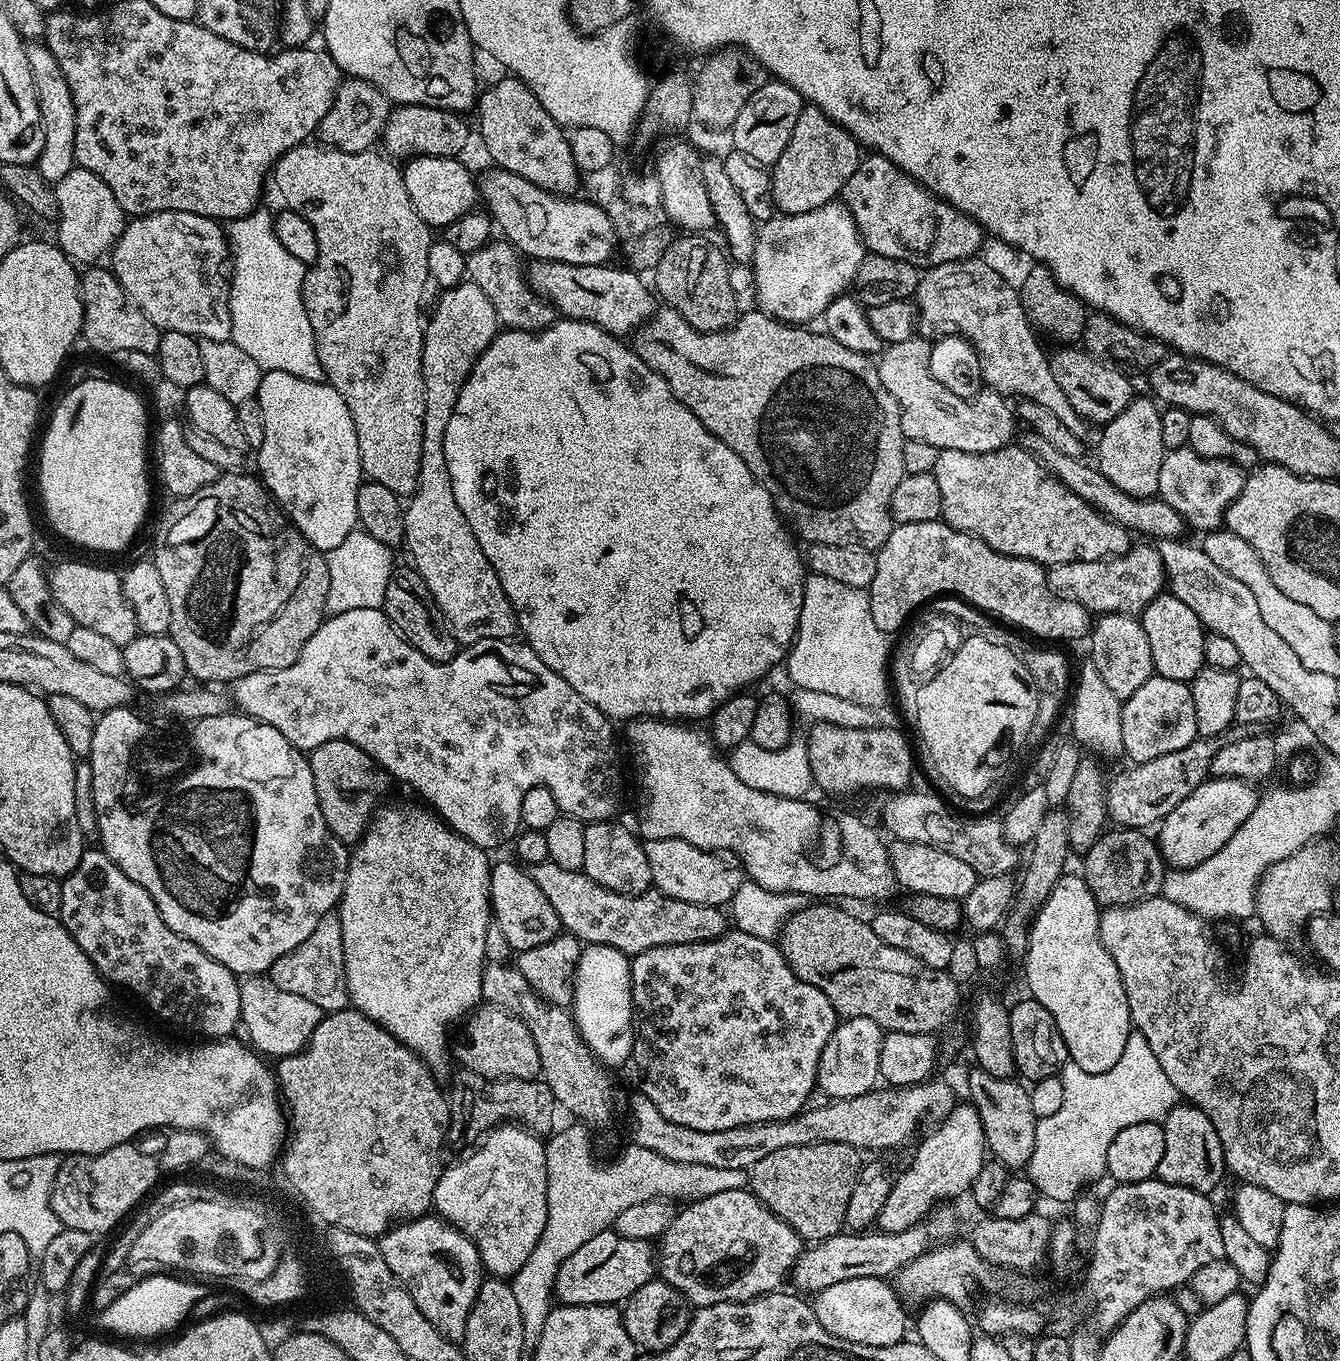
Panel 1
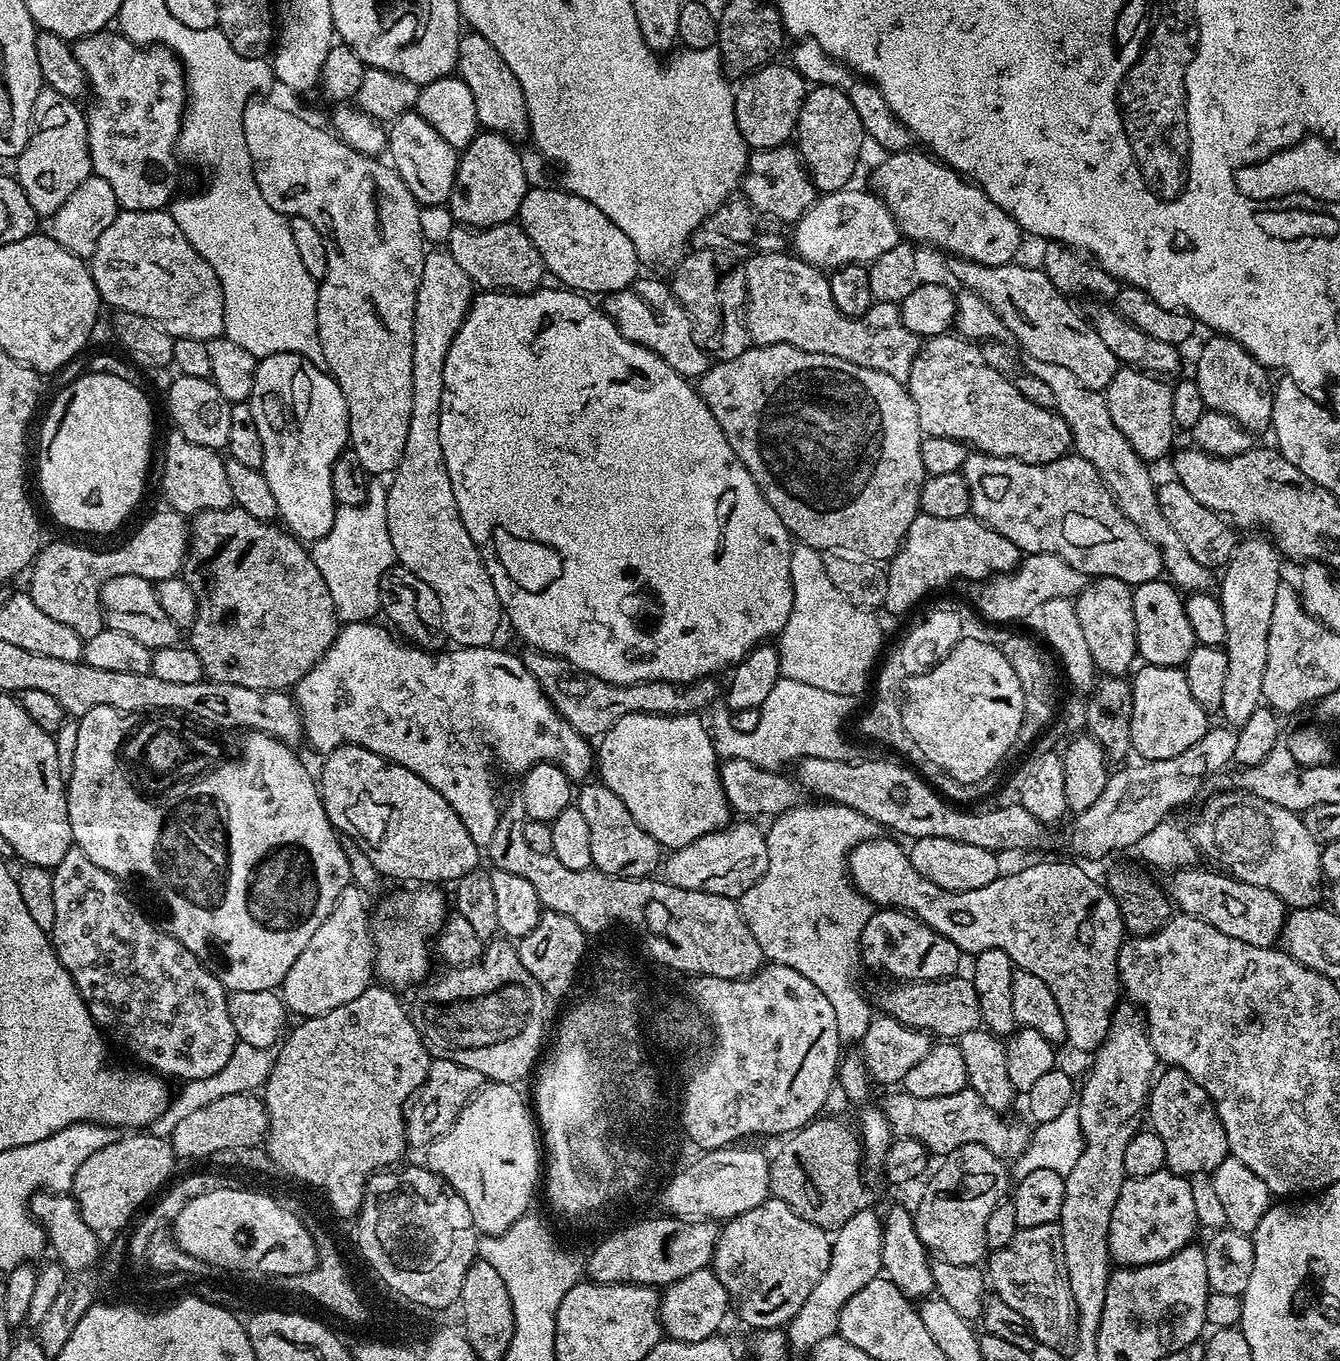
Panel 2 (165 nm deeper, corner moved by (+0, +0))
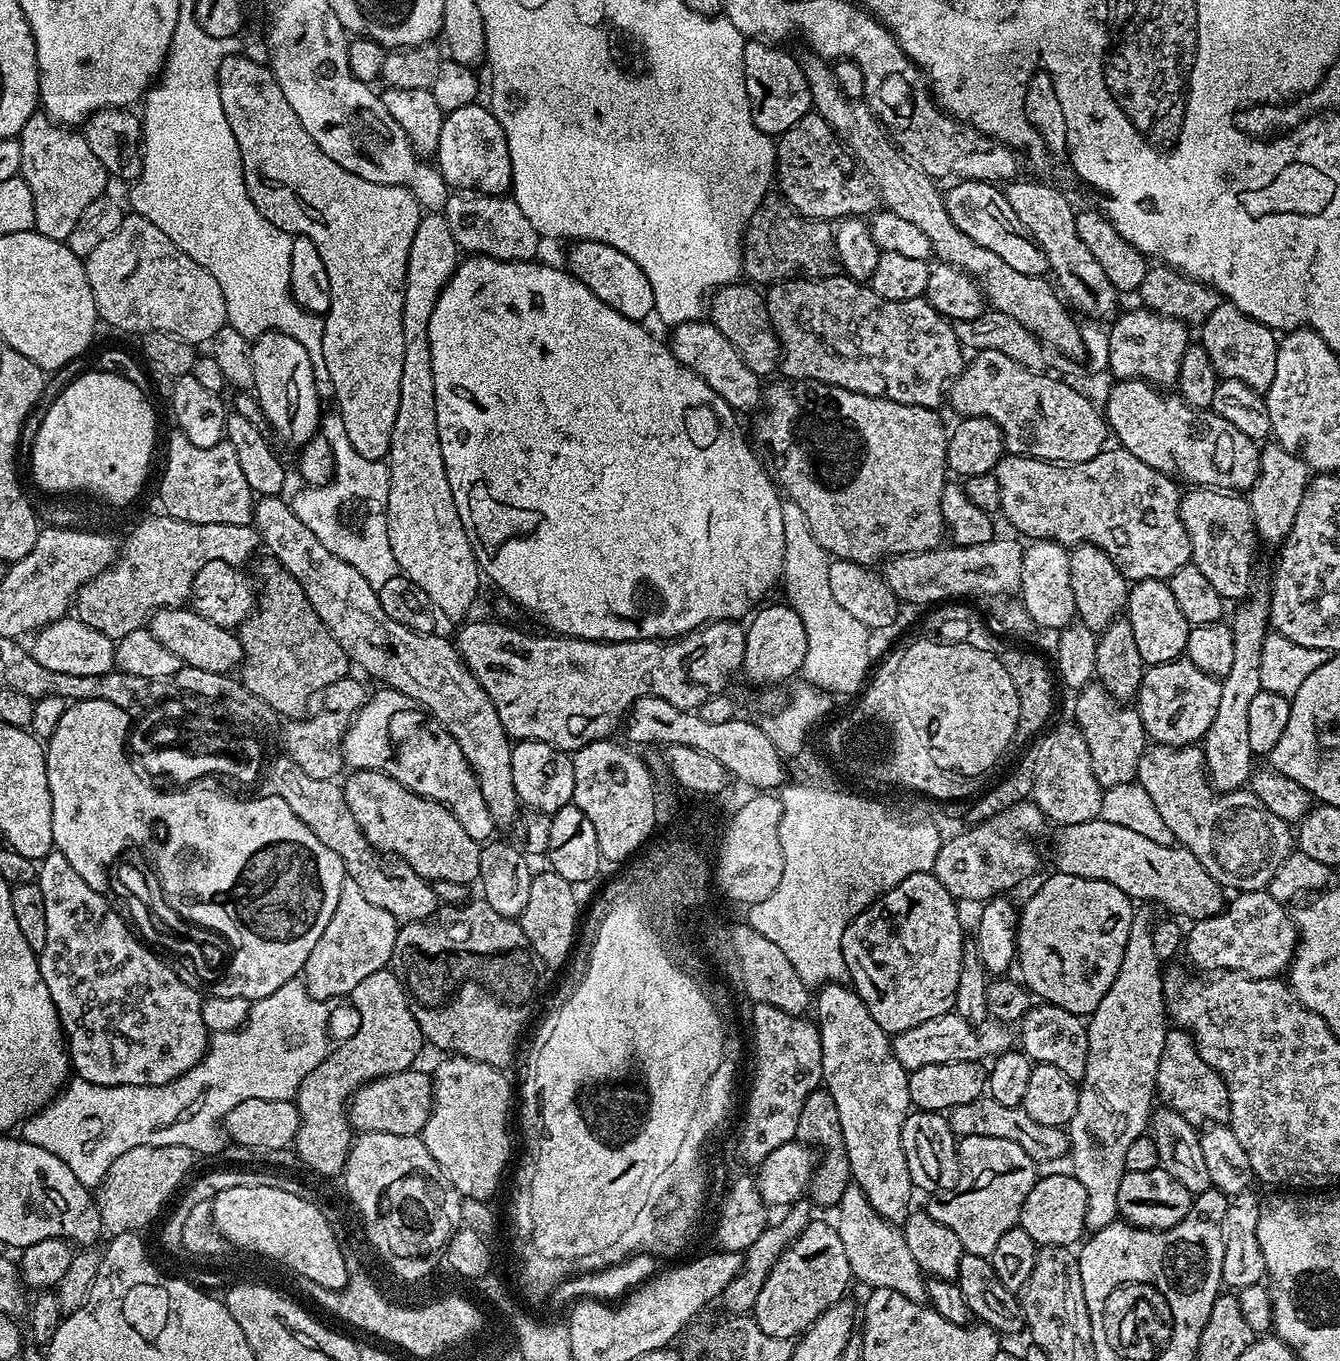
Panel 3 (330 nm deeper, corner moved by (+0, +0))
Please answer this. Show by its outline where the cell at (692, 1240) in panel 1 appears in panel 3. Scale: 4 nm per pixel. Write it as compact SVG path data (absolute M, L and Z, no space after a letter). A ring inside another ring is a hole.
M809 1219L804 1233L788 1246L786 1251L774 1262L762 1290L758 1290L758 1298L754 1309L754 1319L762 1330L762 1334L770 1334L770 1338L792 1340L805 1332L830 1306L845 1299L848 1283L854 1277L850 1270L850 1262L846 1262L846 1250L842 1247L842 1238L838 1238L835 1227L824 1220Z

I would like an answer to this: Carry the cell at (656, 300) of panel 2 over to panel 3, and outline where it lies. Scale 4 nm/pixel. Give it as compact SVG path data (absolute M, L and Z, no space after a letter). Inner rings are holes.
M701 318L677 324L671 329L671 332L670 347L674 358L678 358L678 362L682 362L682 366L694 370L694 374L701 376L706 382L706 386L710 386L710 390L714 390L714 394L718 394L718 398L726 401L733 410L761 407L761 377L756 376L754 370L750 370L750 366L746 366L742 354L738 354L738 350L734 350L734 346L730 346L730 342L726 342L726 334L722 334L722 330L715 328L707 319Z

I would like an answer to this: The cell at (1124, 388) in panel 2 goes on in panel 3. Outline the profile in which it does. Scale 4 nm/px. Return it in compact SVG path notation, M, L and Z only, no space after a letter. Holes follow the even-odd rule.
M1142 306L1117 315L1109 327L1107 358L1109 373L1116 380L1145 380L1157 386L1175 385L1182 357L1190 343L1189 327L1181 320L1166 318Z

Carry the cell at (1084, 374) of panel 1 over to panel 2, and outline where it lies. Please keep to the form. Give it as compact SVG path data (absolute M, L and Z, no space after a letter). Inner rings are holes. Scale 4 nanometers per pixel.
M952 258L947 261L948 272L967 291L978 294L998 314L1004 323L1005 333L1017 340L1025 357L1050 362L1062 366L1062 370L1071 370L1074 378L1090 390L1103 393L1110 386L1118 369L1118 361L1106 342L1083 315L1072 309L1073 301L1059 292L1044 273L1043 267L1027 268L1021 262L1002 266L982 266L972 260ZM1020 344L1021 345L1020 345ZM1024 347L1024 348L1023 348Z

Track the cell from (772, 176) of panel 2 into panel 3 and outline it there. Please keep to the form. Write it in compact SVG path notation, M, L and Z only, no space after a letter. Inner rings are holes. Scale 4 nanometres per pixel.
M809 110L790 130L786 130L775 141L776 175L775 183L780 183L779 195L801 216L809 216L811 220L827 220L839 222L845 218L864 218L875 213L878 208L876 189L872 181L864 175L847 148L836 137L836 129L827 120L823 120L815 110Z

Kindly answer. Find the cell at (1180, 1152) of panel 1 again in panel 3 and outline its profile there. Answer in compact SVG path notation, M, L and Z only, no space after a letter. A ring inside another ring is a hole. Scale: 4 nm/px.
M1173 1027L1164 1033L1162 1058L1158 1058L1156 1096L1163 1107L1173 1108L1193 1126L1204 1126L1209 1122L1228 1124L1232 1118L1232 1103L1226 1082L1218 1072L1202 1062L1196 1043L1183 1028Z

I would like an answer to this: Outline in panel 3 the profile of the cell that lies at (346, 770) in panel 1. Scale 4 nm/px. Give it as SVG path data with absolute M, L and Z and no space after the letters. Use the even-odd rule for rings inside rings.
M362 768L351 773L348 781L343 781L346 804L362 834L372 843L377 851L404 860L421 878L429 882L458 882L459 884L475 885L480 878L480 850L481 841L470 838L462 827L462 822L454 818L454 814L446 806L434 802L425 796L414 794L402 782L390 778L381 772L369 768Z

